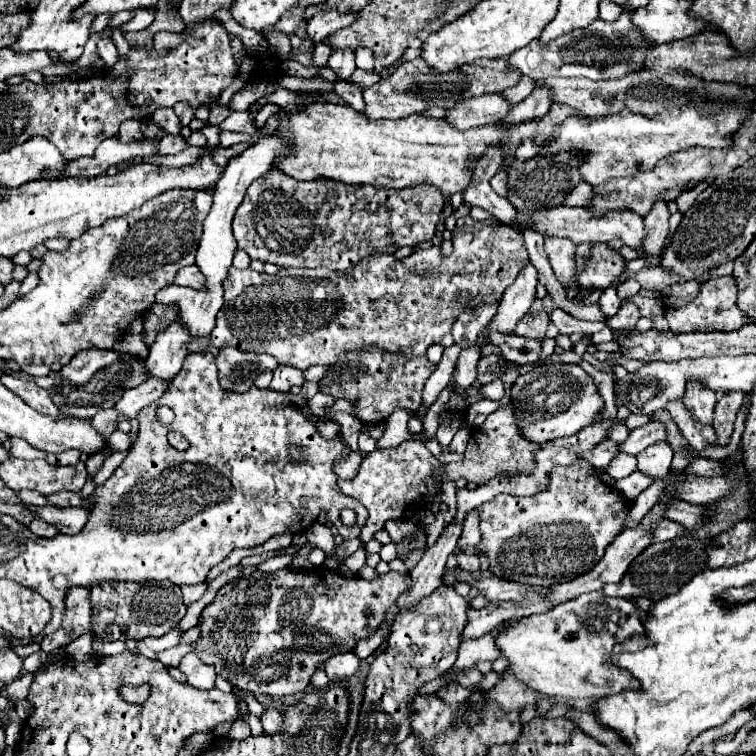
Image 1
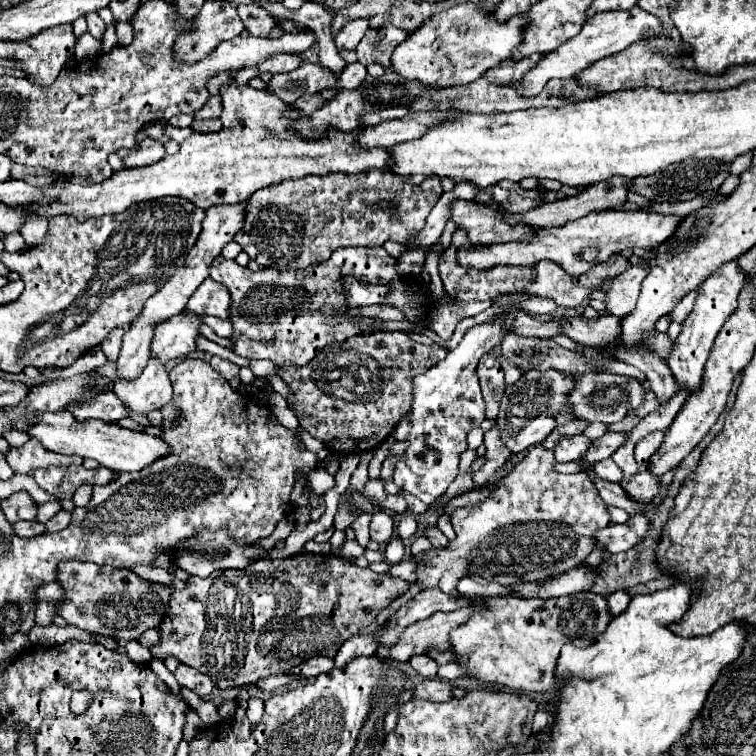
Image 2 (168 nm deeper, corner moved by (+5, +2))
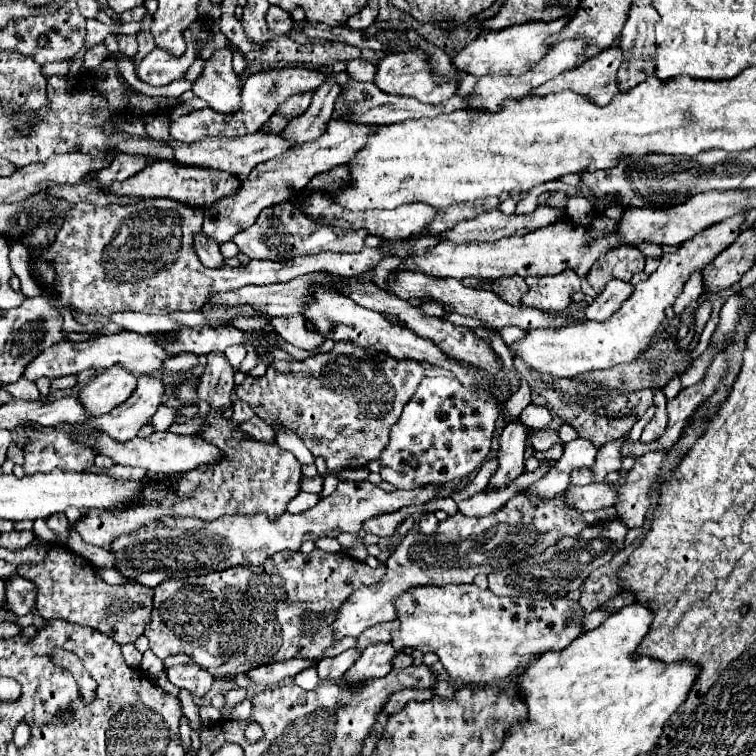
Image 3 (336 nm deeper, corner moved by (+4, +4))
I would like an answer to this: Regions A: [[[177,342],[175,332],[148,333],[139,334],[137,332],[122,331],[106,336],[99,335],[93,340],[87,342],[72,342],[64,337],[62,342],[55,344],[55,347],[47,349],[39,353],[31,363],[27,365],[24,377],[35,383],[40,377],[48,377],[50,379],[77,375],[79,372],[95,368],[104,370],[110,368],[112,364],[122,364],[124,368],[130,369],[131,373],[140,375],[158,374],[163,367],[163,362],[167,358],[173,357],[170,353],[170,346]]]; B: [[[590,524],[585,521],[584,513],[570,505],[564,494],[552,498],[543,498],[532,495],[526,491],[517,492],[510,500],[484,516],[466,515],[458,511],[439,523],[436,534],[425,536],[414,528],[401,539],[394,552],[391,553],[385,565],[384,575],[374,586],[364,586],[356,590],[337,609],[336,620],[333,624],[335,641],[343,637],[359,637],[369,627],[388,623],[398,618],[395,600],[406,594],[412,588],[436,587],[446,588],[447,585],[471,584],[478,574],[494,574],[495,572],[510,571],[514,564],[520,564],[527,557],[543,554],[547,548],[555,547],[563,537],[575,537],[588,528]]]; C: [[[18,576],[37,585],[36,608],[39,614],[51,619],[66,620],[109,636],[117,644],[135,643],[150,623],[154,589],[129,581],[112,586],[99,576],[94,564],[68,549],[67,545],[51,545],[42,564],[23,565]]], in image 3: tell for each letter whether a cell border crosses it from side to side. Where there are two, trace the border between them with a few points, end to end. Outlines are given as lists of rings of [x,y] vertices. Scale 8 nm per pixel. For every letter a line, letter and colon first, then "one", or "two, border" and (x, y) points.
A: one
B: one
C: one

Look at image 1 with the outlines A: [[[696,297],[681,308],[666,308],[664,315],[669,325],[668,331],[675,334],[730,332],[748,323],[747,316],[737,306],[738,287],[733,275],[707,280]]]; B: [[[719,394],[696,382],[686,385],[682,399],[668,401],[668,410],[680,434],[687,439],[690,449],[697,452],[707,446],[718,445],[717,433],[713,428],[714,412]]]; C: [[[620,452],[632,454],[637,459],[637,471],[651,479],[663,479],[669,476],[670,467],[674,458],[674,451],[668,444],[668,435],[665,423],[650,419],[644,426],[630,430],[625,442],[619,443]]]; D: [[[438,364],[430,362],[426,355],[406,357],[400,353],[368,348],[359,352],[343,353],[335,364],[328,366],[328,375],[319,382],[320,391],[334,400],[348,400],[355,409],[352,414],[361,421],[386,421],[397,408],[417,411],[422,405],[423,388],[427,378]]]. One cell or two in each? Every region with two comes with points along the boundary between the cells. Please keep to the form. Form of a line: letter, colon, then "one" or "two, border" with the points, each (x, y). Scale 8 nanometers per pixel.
A: one
B: two, border (682, 399), (684, 407), (697, 422), (712, 425)
C: two, border (667, 442), (660, 440), (653, 443), (645, 447), (636, 456)
D: one

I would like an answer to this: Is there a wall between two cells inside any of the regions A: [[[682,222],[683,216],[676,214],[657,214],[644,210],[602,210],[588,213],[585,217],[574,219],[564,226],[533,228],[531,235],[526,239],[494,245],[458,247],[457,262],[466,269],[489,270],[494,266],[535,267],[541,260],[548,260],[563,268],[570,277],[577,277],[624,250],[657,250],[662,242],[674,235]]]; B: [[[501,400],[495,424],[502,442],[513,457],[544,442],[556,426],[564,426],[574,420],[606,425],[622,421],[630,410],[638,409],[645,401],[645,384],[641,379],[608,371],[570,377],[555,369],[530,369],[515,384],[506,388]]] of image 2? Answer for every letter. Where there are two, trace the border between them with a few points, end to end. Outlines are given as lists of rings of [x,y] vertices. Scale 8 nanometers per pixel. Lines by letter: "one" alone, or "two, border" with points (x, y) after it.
A: one
B: two, border (575, 377), (570, 388), (567, 403), (555, 417), (557, 425)

